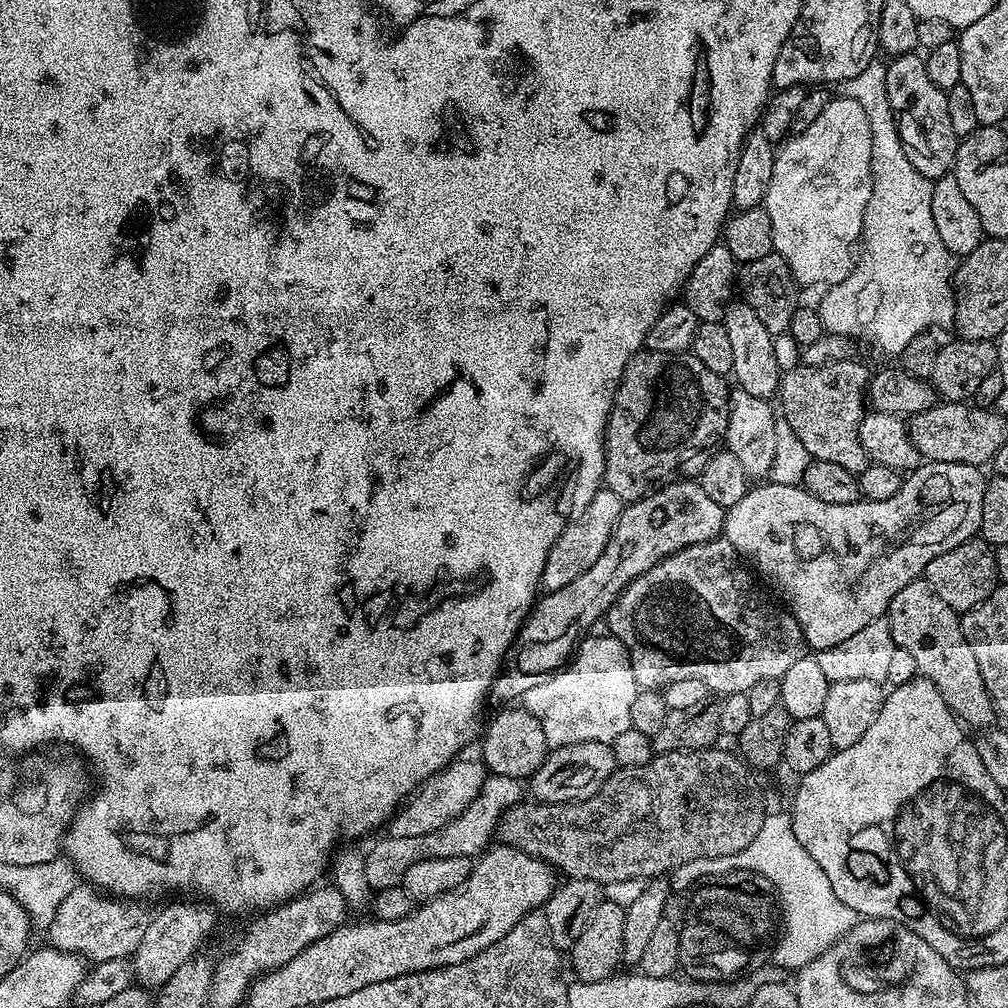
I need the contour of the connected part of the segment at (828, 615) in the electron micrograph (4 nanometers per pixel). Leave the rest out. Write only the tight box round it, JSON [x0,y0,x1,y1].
[722,462,986,652]

